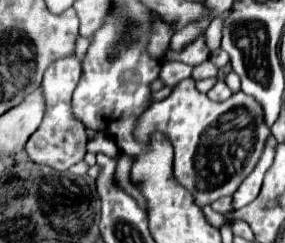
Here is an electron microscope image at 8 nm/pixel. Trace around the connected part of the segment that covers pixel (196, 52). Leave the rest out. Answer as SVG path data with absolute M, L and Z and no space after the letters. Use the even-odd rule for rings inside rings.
M200 34L194 42L190 42L188 46L184 46L180 52L174 52L172 48L168 48L166 52L168 52L168 54L162 58L162 62L178 60L178 62L184 62L184 64L190 64L190 66L198 66L198 64L202 64L204 60L208 60L208 56L210 56L210 50L208 50L208 46L206 46L204 34Z

